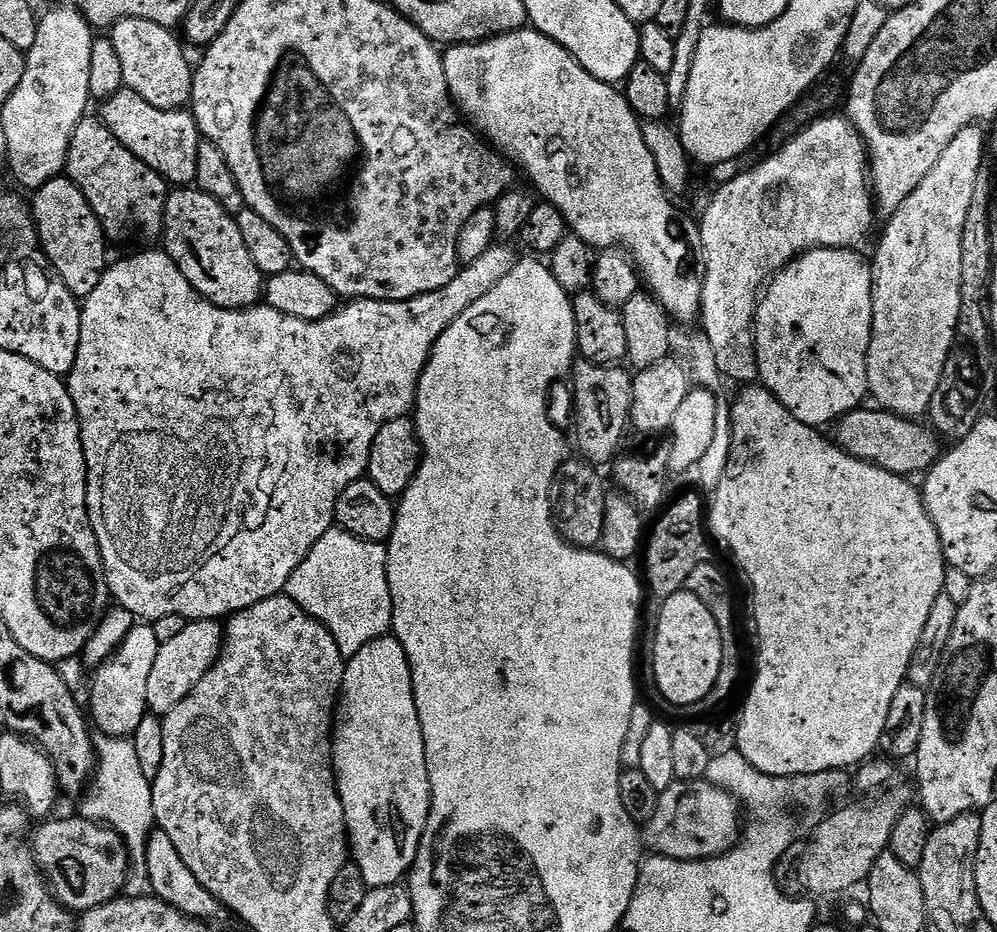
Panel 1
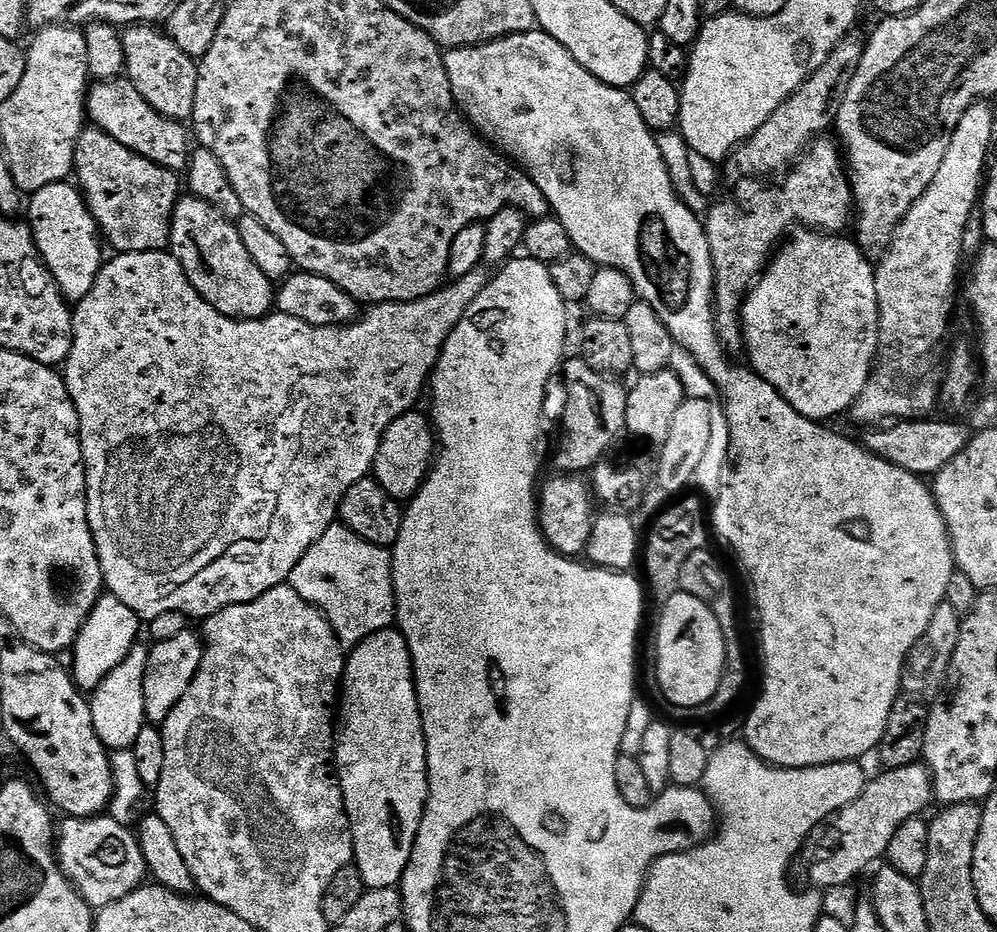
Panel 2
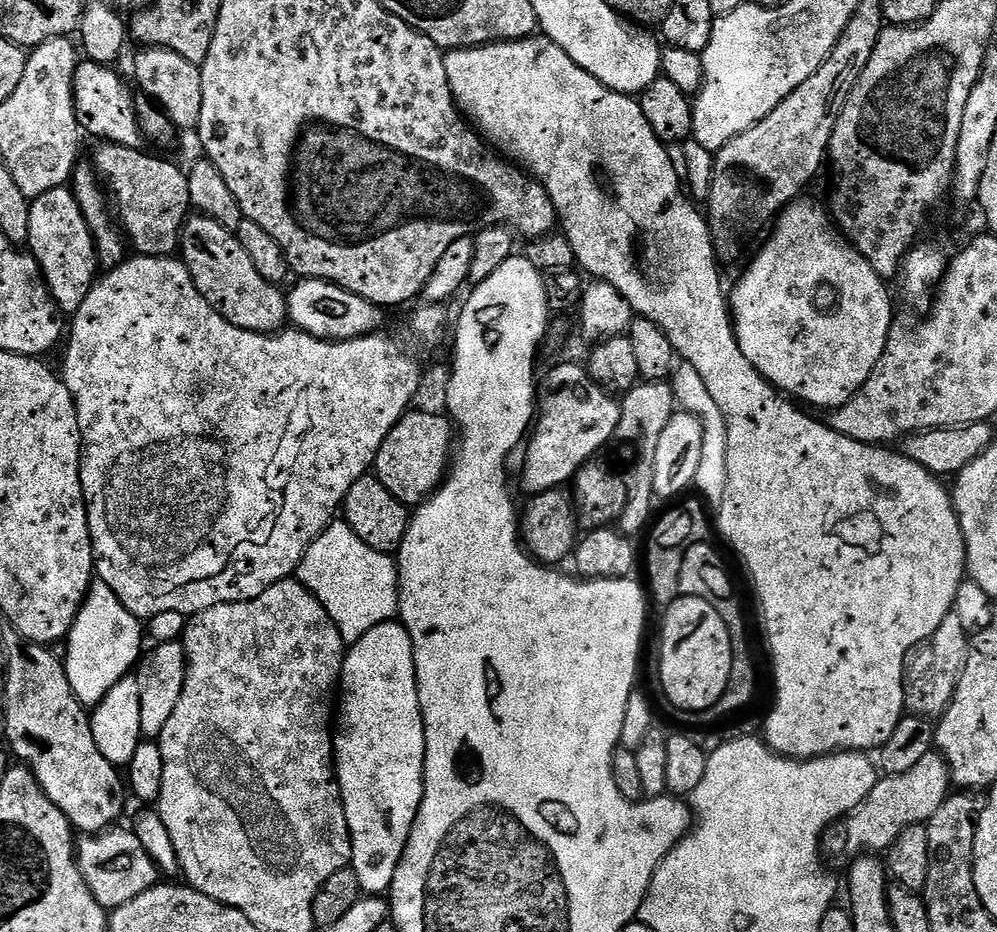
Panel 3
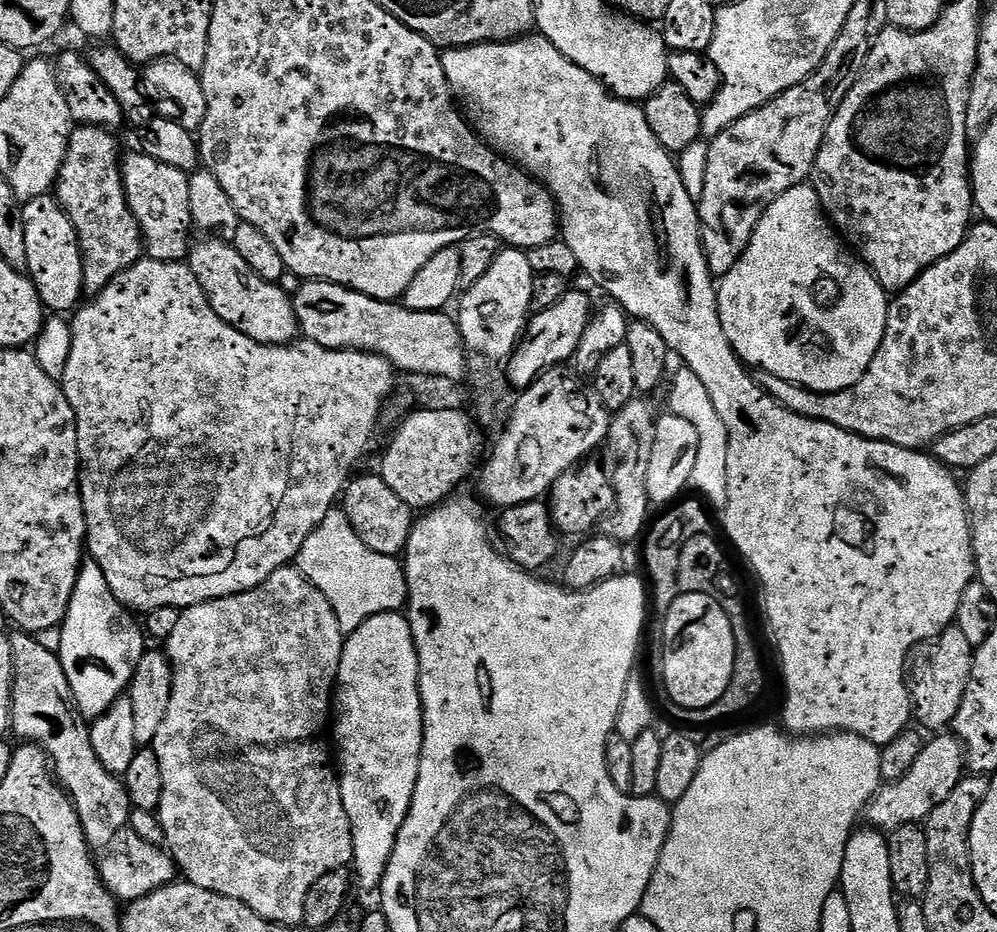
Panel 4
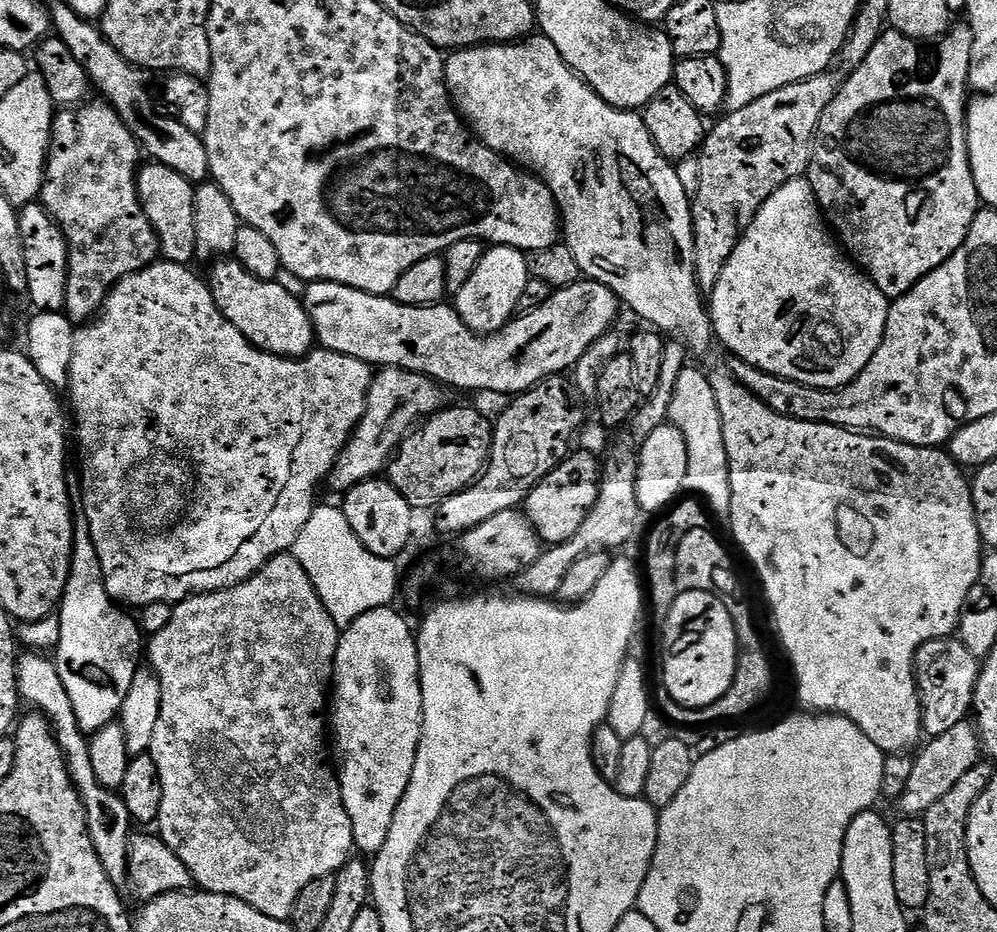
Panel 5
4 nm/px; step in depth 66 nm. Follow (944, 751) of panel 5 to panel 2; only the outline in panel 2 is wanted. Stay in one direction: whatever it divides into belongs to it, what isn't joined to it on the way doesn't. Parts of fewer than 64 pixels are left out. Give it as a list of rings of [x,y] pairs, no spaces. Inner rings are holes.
[[[923,763],[890,768],[881,773],[865,783],[862,794],[858,794],[850,806],[831,817],[824,836],[828,844],[813,846],[808,876],[817,884],[813,884],[817,889],[840,888],[858,879],[875,860],[883,861],[888,855],[890,838],[894,838],[902,822],[910,822],[910,818],[924,814],[928,803],[933,803],[932,774]]]

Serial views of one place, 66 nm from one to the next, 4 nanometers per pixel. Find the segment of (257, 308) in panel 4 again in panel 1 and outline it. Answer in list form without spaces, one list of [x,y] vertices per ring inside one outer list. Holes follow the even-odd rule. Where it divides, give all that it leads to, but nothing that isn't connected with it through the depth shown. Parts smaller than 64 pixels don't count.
[[[180,186],[169,191],[162,248],[174,258],[186,282],[210,303],[220,308],[254,308],[261,303],[266,277],[254,266],[235,215],[214,202],[210,194],[195,186]]]

